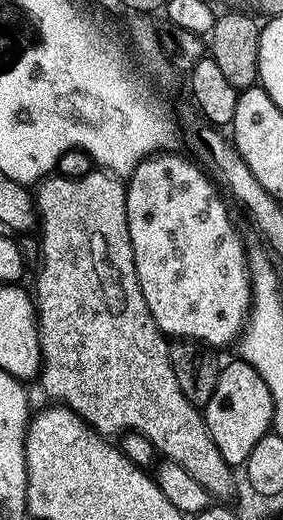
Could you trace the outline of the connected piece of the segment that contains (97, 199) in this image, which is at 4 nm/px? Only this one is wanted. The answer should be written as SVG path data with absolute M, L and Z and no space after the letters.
M104 170L88 172L81 178L67 178L60 174L53 174L36 185L35 203L39 232L41 228L41 265L37 268L37 281L34 282L33 288L31 287L31 295L37 309L37 333L41 347L41 371L39 373L41 388L53 399L50 401L56 402L62 408L71 409L94 432L106 438L113 438L113 435L116 437L118 434L127 432L143 434L160 455L162 452L167 459L174 460L199 487L206 488L213 496L229 496L233 492L234 469L223 458L223 454L219 454L219 446L215 446L205 425L202 409L192 404L183 394L183 390L179 390L179 382L175 378L175 370L171 366L169 357L170 341L165 333L159 330L155 318L151 318L151 310L147 310L147 298L143 298L143 290L139 286L139 278L135 270L135 254L131 250L131 230L127 226L125 190L126 185L118 177Z

